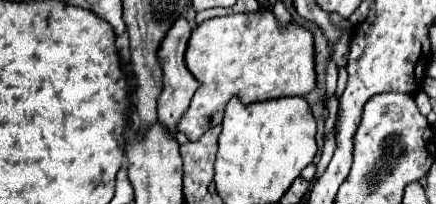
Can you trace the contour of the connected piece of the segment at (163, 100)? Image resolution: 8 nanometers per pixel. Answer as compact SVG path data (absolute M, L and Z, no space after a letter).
M178 17L178 21L174 21L174 25L170 27L170 33L166 33L166 37L162 39L162 45L158 49L158 63L162 65L162 93L158 97L158 119L162 121L162 125L166 125L170 129L170 133L176 133L174 125L180 121L182 113L186 113L190 99L200 85L192 77L192 73L186 69L186 63L184 63L184 51L186 51L190 33L192 33L192 27L186 21L186 17Z

